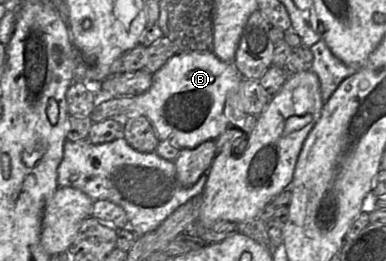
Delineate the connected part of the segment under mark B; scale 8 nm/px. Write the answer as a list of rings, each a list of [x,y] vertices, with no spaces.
[[[213,52],[177,53],[153,74],[149,90],[137,96],[114,97],[98,103],[90,119],[93,123],[114,119],[125,124],[131,117],[144,116],[151,122],[159,141],[168,140],[180,149],[193,149],[205,141],[216,140],[227,127],[245,117],[241,99],[242,80],[234,63],[220,60]]]

